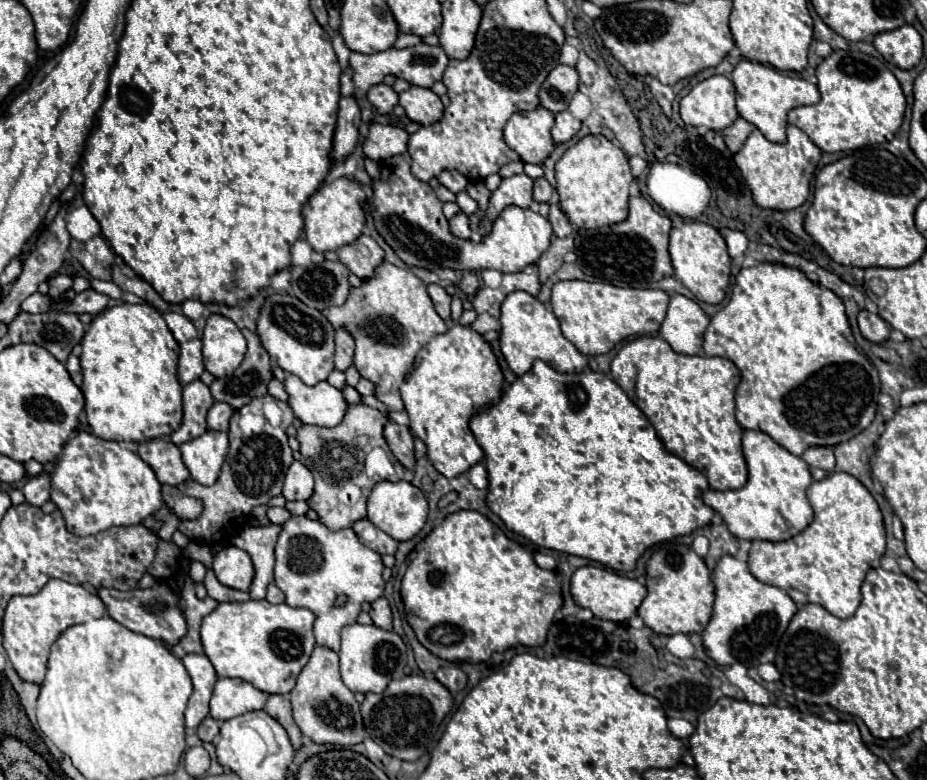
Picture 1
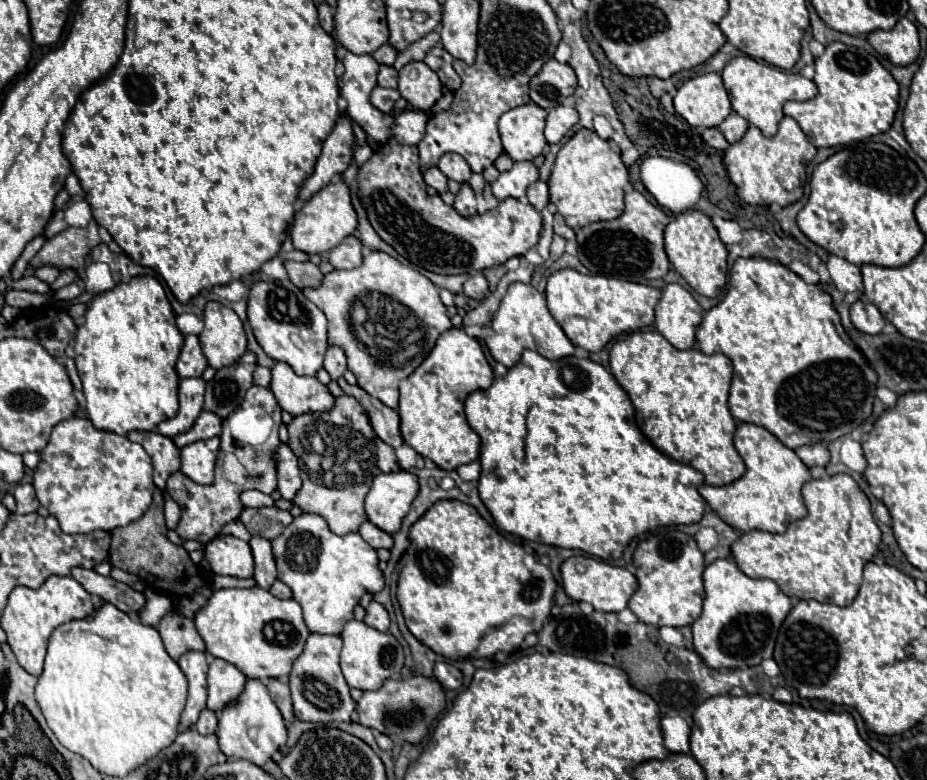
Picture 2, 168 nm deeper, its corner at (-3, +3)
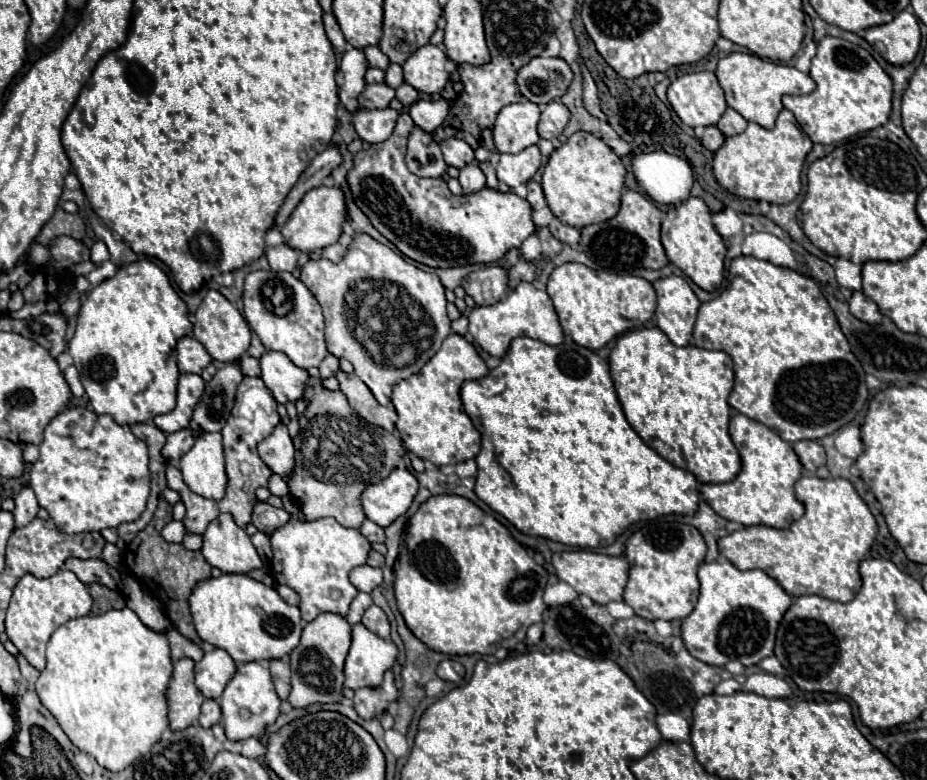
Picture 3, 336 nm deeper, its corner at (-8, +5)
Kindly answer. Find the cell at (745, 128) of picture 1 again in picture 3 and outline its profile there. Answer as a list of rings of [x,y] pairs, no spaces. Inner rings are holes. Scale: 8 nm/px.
[[[727,108],[727,112],[717,122],[717,128],[729,138],[729,136],[735,136],[735,134],[741,134],[747,128],[747,124],[749,122],[739,112],[735,112],[733,108]]]

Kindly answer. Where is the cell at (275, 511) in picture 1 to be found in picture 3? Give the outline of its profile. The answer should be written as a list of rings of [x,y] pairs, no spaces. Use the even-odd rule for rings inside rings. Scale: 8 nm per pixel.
[[[259,502],[259,504],[255,504],[255,508],[253,508],[251,524],[253,524],[259,532],[271,536],[277,528],[285,526],[285,524],[289,522],[289,518],[291,518],[289,512],[285,512],[283,508],[273,508],[273,506],[267,504],[267,502]]]

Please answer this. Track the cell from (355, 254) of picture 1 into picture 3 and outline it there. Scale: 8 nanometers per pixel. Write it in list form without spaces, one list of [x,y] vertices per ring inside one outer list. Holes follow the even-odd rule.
[[[341,234],[339,242],[335,242],[335,244],[327,246],[327,248],[323,248],[323,254],[321,254],[321,256],[337,264],[337,262],[341,262],[341,260],[343,260],[343,256],[347,254],[349,244],[351,244],[351,242],[353,242],[353,236],[349,236],[349,234]]]

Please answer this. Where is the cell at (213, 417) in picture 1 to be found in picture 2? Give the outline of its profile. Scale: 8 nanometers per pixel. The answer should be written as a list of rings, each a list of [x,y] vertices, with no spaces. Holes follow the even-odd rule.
[[[202,412],[198,416],[198,422],[194,422],[194,426],[190,430],[186,430],[186,434],[178,434],[178,438],[174,438],[174,444],[178,448],[188,446],[190,442],[198,442],[198,440],[208,440],[212,436],[220,436],[222,432],[222,420],[212,414],[212,412]]]

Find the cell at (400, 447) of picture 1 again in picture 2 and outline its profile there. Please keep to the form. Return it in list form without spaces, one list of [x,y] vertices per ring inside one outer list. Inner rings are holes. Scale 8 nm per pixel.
[[[343,376],[338,378],[337,382],[340,384],[340,388],[344,390],[344,394],[356,398],[360,402],[360,406],[366,410],[370,424],[372,424],[372,428],[374,428],[374,432],[380,440],[384,440],[392,448],[404,444],[402,436],[400,436],[400,416],[398,416],[398,412],[390,410],[388,406],[382,406],[382,402],[378,402],[378,398],[372,398],[360,386],[348,384]]]

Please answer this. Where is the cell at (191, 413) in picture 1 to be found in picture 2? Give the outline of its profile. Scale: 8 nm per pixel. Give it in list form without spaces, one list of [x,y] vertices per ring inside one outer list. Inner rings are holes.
[[[182,378],[180,390],[178,390],[180,410],[174,418],[160,422],[156,426],[156,432],[160,432],[162,436],[168,436],[168,438],[174,438],[176,434],[190,430],[202,412],[204,386],[206,386],[206,382],[202,378]]]

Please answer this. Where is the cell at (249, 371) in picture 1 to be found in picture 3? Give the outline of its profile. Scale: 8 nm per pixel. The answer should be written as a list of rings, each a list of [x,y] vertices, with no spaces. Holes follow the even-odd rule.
[[[237,360],[223,364],[213,380],[205,386],[205,392],[195,408],[189,428],[203,428],[205,432],[221,432],[231,416],[237,400],[237,386],[243,380],[243,372]]]

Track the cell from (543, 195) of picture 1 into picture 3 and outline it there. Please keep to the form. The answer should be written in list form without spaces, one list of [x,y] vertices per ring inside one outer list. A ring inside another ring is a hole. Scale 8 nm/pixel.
[[[529,180],[529,182],[527,182],[527,190],[529,190],[527,202],[531,204],[533,210],[539,210],[539,208],[545,208],[545,206],[547,206],[547,200],[545,200],[545,194],[543,194],[543,188],[541,188],[539,182]]]

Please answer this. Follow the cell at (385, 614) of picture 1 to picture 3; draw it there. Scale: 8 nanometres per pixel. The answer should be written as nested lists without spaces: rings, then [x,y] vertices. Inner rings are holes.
[[[369,606],[367,608],[367,612],[363,614],[363,620],[361,620],[371,632],[375,632],[377,636],[381,636],[381,638],[389,638],[389,618],[387,618],[387,614],[379,608],[379,606]]]

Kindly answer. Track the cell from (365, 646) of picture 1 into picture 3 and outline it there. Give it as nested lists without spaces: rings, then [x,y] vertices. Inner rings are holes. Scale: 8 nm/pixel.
[[[361,622],[355,624],[351,650],[345,660],[345,686],[353,690],[379,686],[383,674],[395,666],[397,654],[399,650],[391,640],[379,638]]]

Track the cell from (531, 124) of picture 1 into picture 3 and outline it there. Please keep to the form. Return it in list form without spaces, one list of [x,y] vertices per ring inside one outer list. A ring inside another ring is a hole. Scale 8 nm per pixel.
[[[529,100],[505,106],[497,114],[497,122],[493,128],[493,140],[497,150],[505,154],[519,154],[521,150],[537,144],[539,116],[541,108],[537,104],[531,104]]]

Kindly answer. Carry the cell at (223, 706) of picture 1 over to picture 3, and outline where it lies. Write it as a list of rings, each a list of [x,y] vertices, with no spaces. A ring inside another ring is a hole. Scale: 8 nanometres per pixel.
[[[213,648],[205,652],[201,662],[197,662],[195,684],[205,698],[217,700],[223,694],[229,680],[235,676],[235,672],[237,672],[235,660],[225,650]]]

